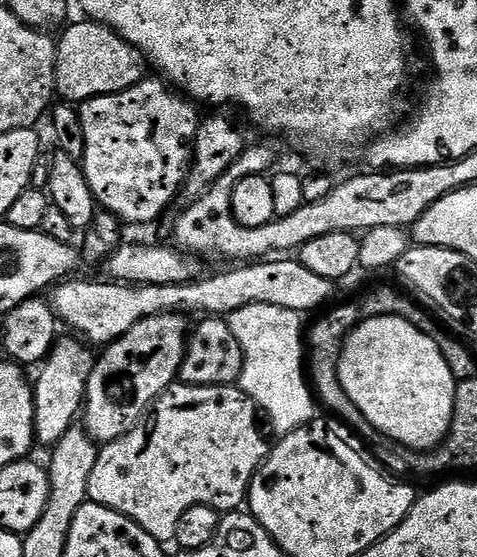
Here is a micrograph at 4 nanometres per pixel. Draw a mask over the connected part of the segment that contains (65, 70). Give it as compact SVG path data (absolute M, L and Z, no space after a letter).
M82 18L79 24L72 24L56 40L54 90L59 97L62 96L63 101L81 106L97 96L111 96L128 90L147 75L146 57L120 34L116 34L108 26L94 23L89 18Z

